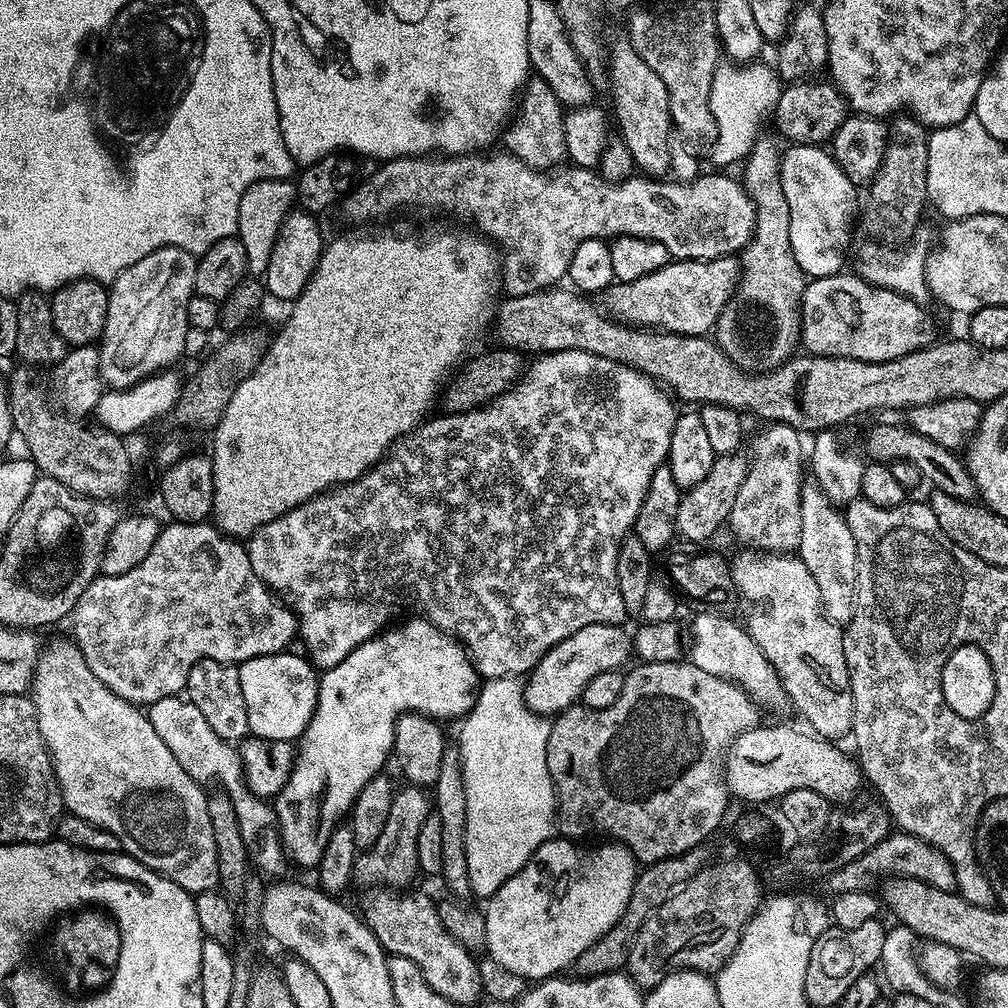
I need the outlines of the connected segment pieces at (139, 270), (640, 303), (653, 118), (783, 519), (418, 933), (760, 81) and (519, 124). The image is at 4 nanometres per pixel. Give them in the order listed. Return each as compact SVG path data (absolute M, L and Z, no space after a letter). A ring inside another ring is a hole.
M159 248L142 262L134 262L116 280L111 281L108 288L108 309L104 332L100 335L98 347L100 350L100 376L109 389L131 388L140 380L153 375L169 366L180 356L180 351L187 342L190 329L186 306L188 300L196 291L194 274L196 273L197 257L181 248Z
M719 256L713 260L672 260L662 270L638 278L638 282L617 283L615 315L633 326L677 332L683 336L708 336L722 310L736 294L742 264L736 256Z
M624 46L617 50L612 62L612 94L616 98L616 120L620 123L618 136L626 142L636 168L649 178L663 177L670 169L668 145L674 136L666 82L638 58L631 46Z
M775 422L764 426L748 442L750 460L746 462L742 485L736 495L732 512L728 521L729 528L744 542L745 545L761 551L787 552L797 549L802 519L800 518L800 492L804 481L800 476L802 468L802 436L796 428L788 424Z
M376 886L360 900L359 911L368 928L378 938L385 953L402 958L410 958L418 970L422 970L422 978L430 982L442 998L452 1000L458 1006L464 1006L471 1000L481 999L480 968L478 960L442 926L442 918L438 918L433 897L423 896L412 890L393 890L388 886Z
M752 62L747 66L721 66L716 69L714 82L710 86L710 114L718 122L716 141L710 146L712 160L717 169L724 170L727 164L739 165L748 159L752 144L758 138L760 122L764 115L775 109L782 91L782 81L771 67L761 62ZM738 68L738 69L734 69Z
M531 75L524 84L515 112L503 129L503 147L532 168L547 171L557 167L567 155L565 150L564 106L544 79Z

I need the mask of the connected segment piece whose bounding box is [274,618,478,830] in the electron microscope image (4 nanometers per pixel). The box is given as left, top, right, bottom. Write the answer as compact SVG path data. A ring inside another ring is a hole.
M408 619L400 622L405 624L397 623L362 642L362 646L346 654L338 666L327 669L319 677L316 709L299 738L296 765L286 786L282 786L282 790L274 797L277 825L326 824L332 830L336 818L351 809L362 786L366 786L370 778L384 772L387 756L392 754L393 726L397 717L406 712L419 712L422 716L445 722L450 716L467 716L476 703L478 673L459 640L447 636L429 620Z

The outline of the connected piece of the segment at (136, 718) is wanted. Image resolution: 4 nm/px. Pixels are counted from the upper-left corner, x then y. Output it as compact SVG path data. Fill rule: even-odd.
M56 646L43 651L36 665L36 675L30 689L30 699L36 708L38 730L52 756L52 768L60 783L60 797L71 815L99 828L110 830L118 838L121 849L145 864L160 876L170 878L190 893L210 892L217 887L214 830L208 813L209 797L170 754L166 742L158 738L147 715L129 700L114 694L86 666L79 648Z

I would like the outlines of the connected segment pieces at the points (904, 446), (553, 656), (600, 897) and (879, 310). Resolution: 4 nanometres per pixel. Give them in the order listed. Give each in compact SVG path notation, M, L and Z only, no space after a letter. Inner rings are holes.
M896 424L878 425L868 438L869 453L867 452L867 455L876 462L891 462L893 460L914 462L914 466L918 466L921 477L927 483L929 480L935 491L950 494L950 498L958 498L969 502L975 501L978 496L976 483L968 473L967 463L957 453L938 446L938 442L930 442L930 438L913 432L911 427L903 427L899 428Z
M615 624L582 626L582 630L574 630L570 638L553 646L523 681L524 703L530 711L543 718L555 717L583 697L590 678L619 669L620 663L630 656L630 636L624 630Z
M553 838L547 840L542 846L538 846L538 850L529 858L522 866L522 870L518 870L514 876L508 879L500 889L487 901L488 908L483 909L486 918L486 952L494 962L502 962L502 966L506 966L506 970L514 970L514 974L523 976L525 981L539 982L563 973L565 970L571 969L575 965L576 960L582 954L582 950L586 950L594 942L598 942L598 938L602 938L602 934L606 934L606 930L610 930L610 926L614 926L614 922L618 922L618 918L622 918L622 914L626 910L626 902L632 893L632 887L638 875L638 861L631 852L621 844L615 842L604 842L601 848L579 848L579 843L573 842L568 838Z
M841 270L834 276L809 279L805 283L804 293L800 295L800 307L798 309L798 340L802 345L803 351L810 356L841 356L842 358L854 358L862 362L890 362L894 358L902 358L911 352L919 352L921 348L927 348L929 344L933 343L932 324L920 308L923 307L909 296L890 292L885 288L873 288L860 276L855 274L847 276L847 271Z

